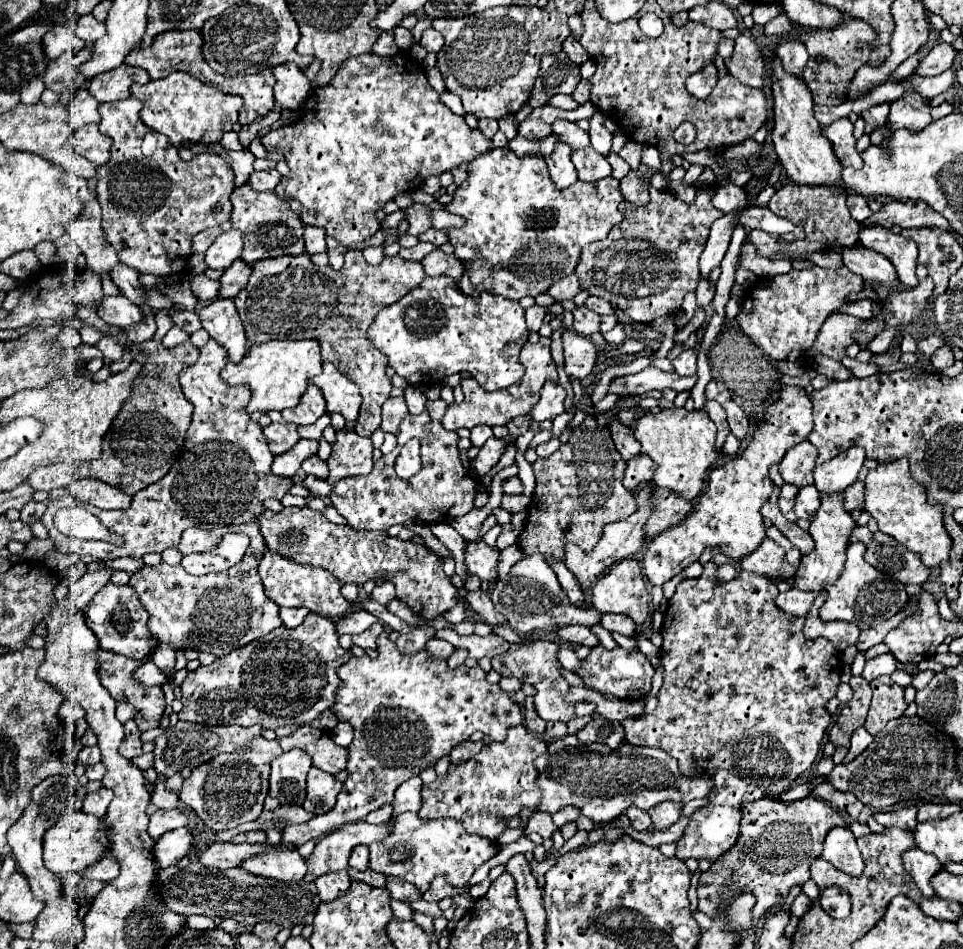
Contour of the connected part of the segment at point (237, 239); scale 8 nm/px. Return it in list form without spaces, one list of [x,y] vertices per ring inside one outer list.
[[[240,230],[222,232],[206,250],[206,266],[212,270],[226,270],[242,252],[242,234]]]

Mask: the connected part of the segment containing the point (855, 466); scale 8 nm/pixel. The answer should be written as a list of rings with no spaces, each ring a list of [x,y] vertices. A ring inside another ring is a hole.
[[[854,446],[838,454],[836,458],[828,460],[826,464],[816,466],[814,480],[816,480],[818,492],[820,494],[840,494],[846,486],[856,482],[864,460],[866,460],[864,450]]]

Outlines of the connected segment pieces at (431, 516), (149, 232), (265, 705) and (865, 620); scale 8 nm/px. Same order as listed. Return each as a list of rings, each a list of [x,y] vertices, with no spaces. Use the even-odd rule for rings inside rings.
[[[426,412],[412,416],[408,414],[400,424],[398,446],[384,458],[374,462],[368,476],[352,476],[334,484],[328,500],[346,518],[348,526],[356,530],[380,530],[386,532],[394,524],[402,522],[424,522],[424,524],[444,524],[452,522],[474,508],[474,498],[478,490],[478,480],[472,470],[466,470],[458,458],[456,432],[444,430],[444,426],[432,420]],[[410,438],[420,438],[422,442],[422,472],[410,480],[400,480],[394,472],[394,460],[400,448]]]
[[[134,96],[120,102],[104,102],[98,106],[98,112],[102,116],[100,132],[114,140],[110,162],[96,170],[96,192],[102,206],[102,230],[104,238],[108,238],[108,242],[118,252],[120,262],[142,274],[168,276],[174,272],[174,263],[175,273],[187,270],[192,256],[190,240],[194,234],[230,220],[230,194],[234,190],[234,172],[228,162],[218,154],[198,154],[198,160],[182,160],[178,156],[178,148],[172,146],[162,134],[158,146],[158,134],[144,126],[144,122],[140,122],[140,108],[142,102]]]
[[[308,614],[306,622],[302,622],[298,628],[288,630],[286,626],[280,626],[256,642],[250,642],[248,646],[218,658],[212,666],[200,666],[198,670],[190,672],[182,682],[182,710],[178,712],[178,718],[184,722],[200,724],[260,724],[272,730],[288,724],[308,724],[320,712],[332,708],[336,690],[340,688],[340,676],[336,670],[350,658],[352,654],[340,646],[334,634],[334,622],[320,614]]]
[[[862,542],[848,546],[848,552],[846,552],[848,560],[846,560],[844,572],[832,586],[828,586],[828,600],[820,608],[820,618],[824,622],[832,622],[832,620],[856,622],[860,630],[866,630],[880,622],[886,622],[888,618],[892,618],[896,612],[900,612],[906,606],[910,598],[906,592],[906,584],[896,582],[896,578],[888,578],[886,574],[870,566],[864,560],[864,552],[866,552],[866,546]]]

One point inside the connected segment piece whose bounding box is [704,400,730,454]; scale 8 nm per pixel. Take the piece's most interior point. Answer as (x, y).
(713, 409)

